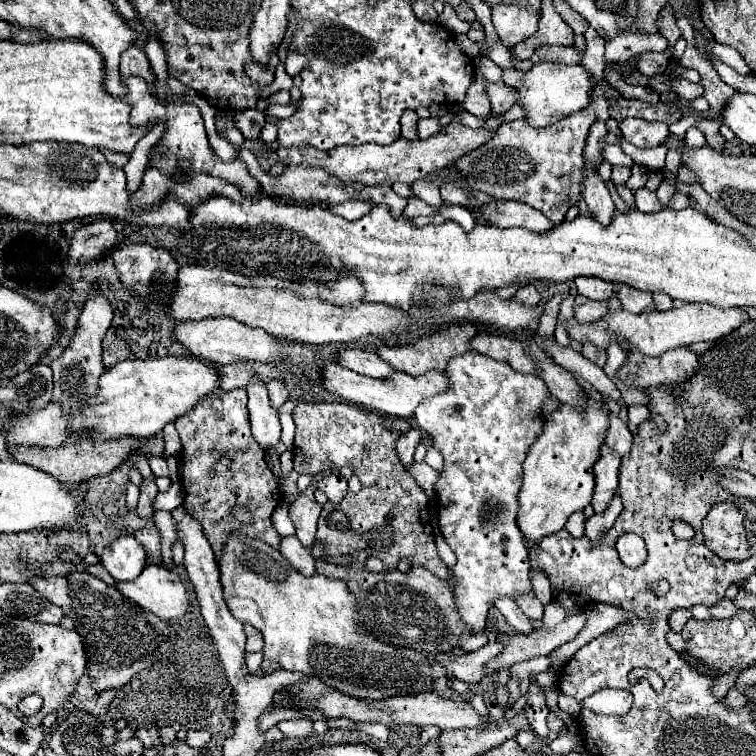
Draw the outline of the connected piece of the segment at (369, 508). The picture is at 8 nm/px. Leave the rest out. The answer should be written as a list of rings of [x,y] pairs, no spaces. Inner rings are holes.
[[[299,401],[297,407],[293,409],[293,419],[295,419],[293,467],[297,473],[314,476],[316,472],[337,471],[336,475],[339,475],[340,469],[349,467],[353,471],[353,476],[358,477],[363,485],[359,493],[347,493],[339,505],[331,501],[323,505],[323,511],[319,515],[317,541],[325,543],[325,553],[337,557],[337,555],[353,555],[357,551],[367,551],[369,557],[379,557],[389,569],[395,569],[399,559],[407,557],[413,567],[425,567],[435,575],[439,575],[441,579],[449,581],[451,579],[449,567],[441,561],[435,549],[433,529],[427,513],[427,495],[411,477],[411,473],[401,465],[395,449],[395,443],[403,433],[397,429],[389,429],[385,425],[383,415],[349,403]]]

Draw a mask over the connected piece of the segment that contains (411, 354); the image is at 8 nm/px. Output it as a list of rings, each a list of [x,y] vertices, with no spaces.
[[[455,323],[451,327],[445,327],[445,329],[437,331],[437,333],[431,333],[429,337],[423,337],[423,339],[411,343],[411,345],[395,345],[395,347],[381,345],[377,349],[377,353],[379,353],[379,357],[383,361],[391,363],[397,371],[403,371],[403,373],[407,373],[411,377],[417,377],[417,375],[423,375],[423,373],[427,373],[431,369],[441,369],[443,371],[451,357],[459,357],[459,355],[465,355],[465,353],[473,351],[471,349],[471,339],[477,333],[479,333],[479,329],[473,323],[459,323],[459,325]]]

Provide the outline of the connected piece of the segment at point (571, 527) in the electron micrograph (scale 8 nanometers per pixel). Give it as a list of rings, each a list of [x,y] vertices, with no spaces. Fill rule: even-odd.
[[[573,513],[569,519],[567,519],[567,525],[565,529],[574,537],[580,538],[584,536],[584,524],[586,518],[583,517],[583,513]]]

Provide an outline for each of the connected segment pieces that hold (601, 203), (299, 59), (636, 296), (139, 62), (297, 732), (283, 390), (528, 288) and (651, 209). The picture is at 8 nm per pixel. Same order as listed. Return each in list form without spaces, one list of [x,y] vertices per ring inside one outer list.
[[[587,173],[585,181],[583,181],[583,191],[581,191],[587,209],[591,213],[593,219],[597,219],[603,227],[611,225],[611,219],[615,215],[615,205],[613,199],[609,195],[607,185],[597,177],[597,173]]]
[[[291,51],[291,53],[287,53],[287,61],[285,61],[285,65],[287,65],[287,73],[289,75],[299,75],[305,67],[307,67],[307,57],[305,55],[301,55],[301,53],[297,53],[297,51]]]
[[[621,285],[617,291],[617,299],[621,301],[621,305],[631,311],[631,313],[643,313],[645,309],[649,309],[653,305],[653,295],[647,291],[639,291],[635,287],[629,285]]]
[[[133,43],[127,51],[123,51],[121,55],[121,79],[125,81],[127,77],[131,75],[137,75],[141,79],[145,79],[145,83],[151,87],[153,85],[153,71],[151,71],[151,65],[149,65],[149,59],[147,55],[143,53],[143,49]]]
[[[299,719],[299,721],[279,721],[277,727],[289,739],[301,739],[301,741],[306,742],[308,738],[317,737],[313,729],[313,723],[311,721],[305,721],[305,719]]]
[[[271,383],[271,385],[267,385],[267,391],[269,391],[271,407],[277,409],[277,411],[289,399],[289,391],[287,391],[287,385],[285,383]]]
[[[523,285],[517,293],[515,293],[515,297],[513,299],[517,299],[519,303],[527,303],[527,305],[537,305],[539,303],[539,291],[533,287],[533,285]]]
[[[641,187],[633,193],[635,197],[635,209],[641,213],[657,213],[661,211],[661,203],[657,201],[657,195],[653,191],[649,191],[647,187]]]

